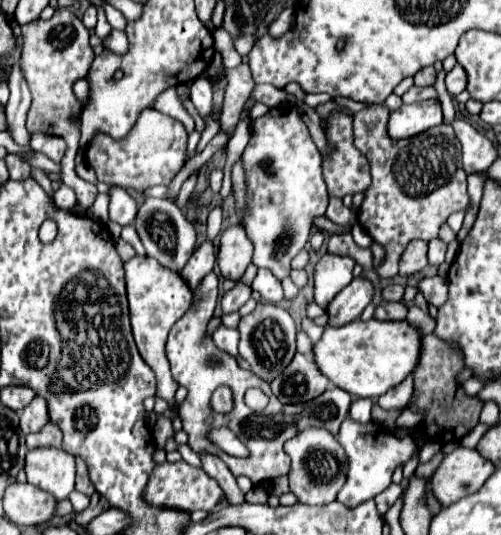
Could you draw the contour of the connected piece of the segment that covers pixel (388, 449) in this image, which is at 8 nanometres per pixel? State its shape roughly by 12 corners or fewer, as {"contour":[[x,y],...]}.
{"contour":[[346,419],[348,477],[336,499],[356,507],[392,483],[418,449],[376,421]]}

